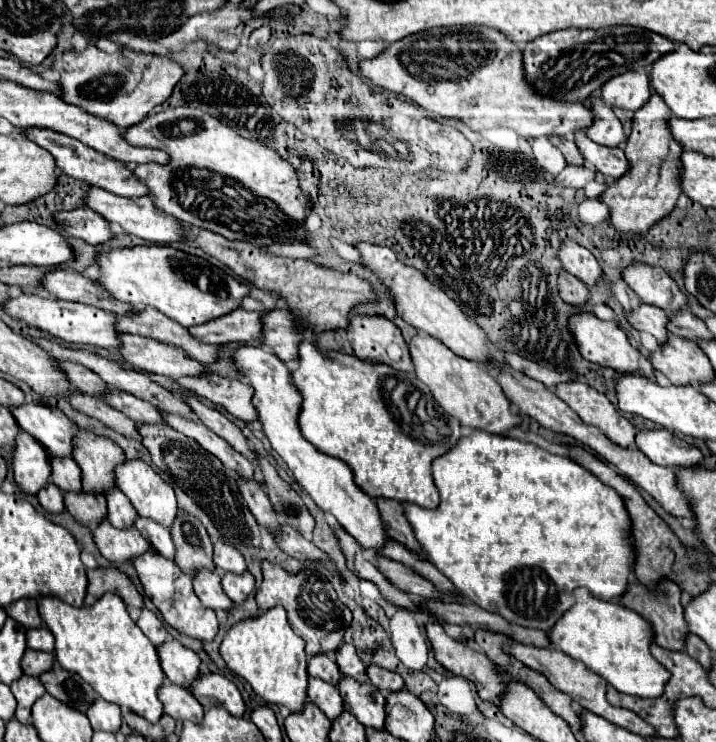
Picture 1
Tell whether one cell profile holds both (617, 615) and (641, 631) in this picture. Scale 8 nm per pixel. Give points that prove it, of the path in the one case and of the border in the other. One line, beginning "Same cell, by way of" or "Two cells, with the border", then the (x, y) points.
Same cell, by way of (629, 619)

